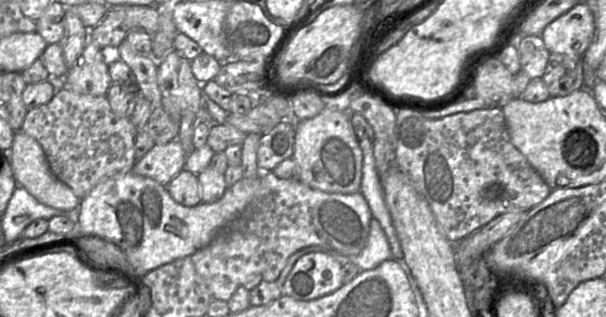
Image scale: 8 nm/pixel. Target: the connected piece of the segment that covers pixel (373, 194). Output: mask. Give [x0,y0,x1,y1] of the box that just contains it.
[359,148,403,260]

